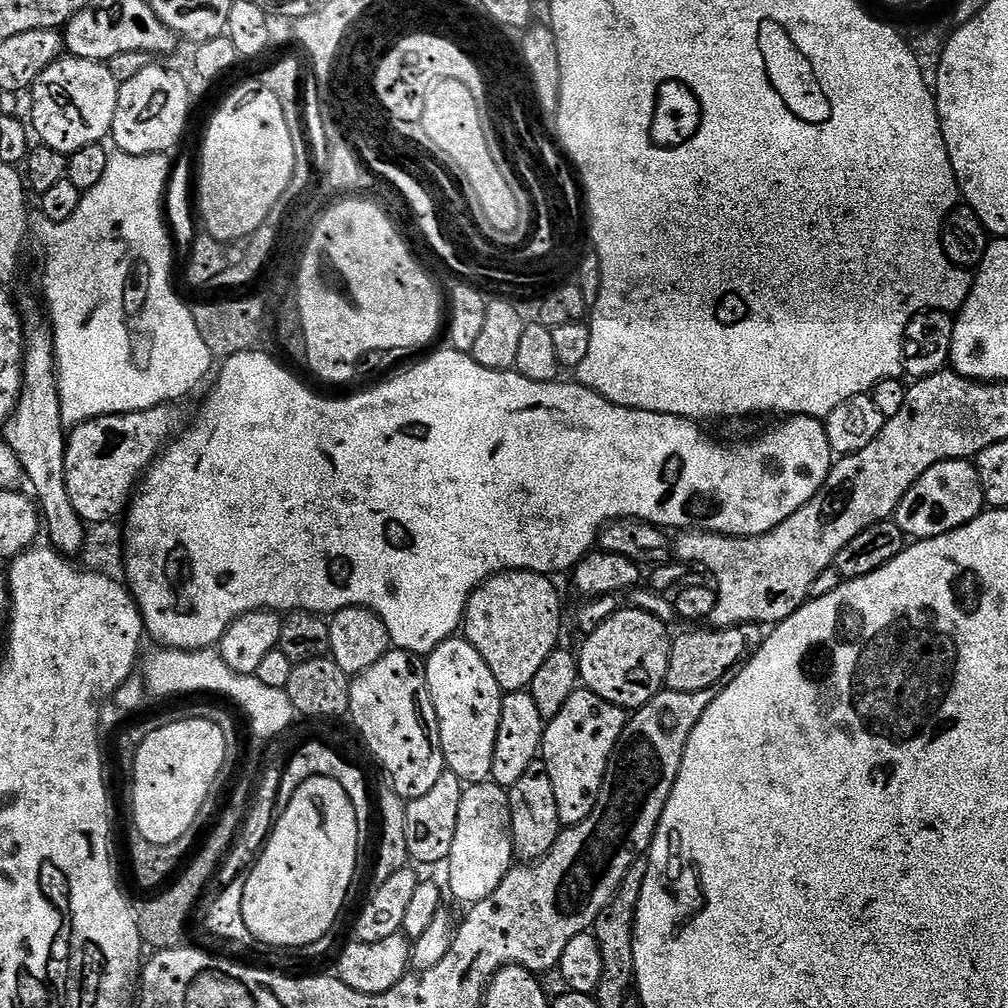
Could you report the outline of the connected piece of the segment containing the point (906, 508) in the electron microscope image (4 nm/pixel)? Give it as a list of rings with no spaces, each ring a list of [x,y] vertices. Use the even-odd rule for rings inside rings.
[[[971,459],[943,460],[930,466],[930,470],[926,470],[926,474],[922,474],[922,478],[918,478],[916,485],[905,494],[896,508],[894,522],[905,537],[913,541],[933,540],[966,526],[985,508],[984,491],[975,463]]]

